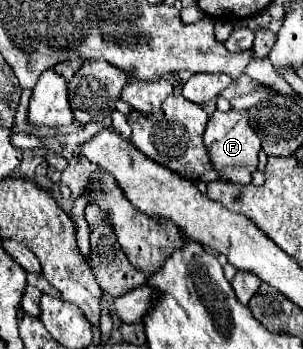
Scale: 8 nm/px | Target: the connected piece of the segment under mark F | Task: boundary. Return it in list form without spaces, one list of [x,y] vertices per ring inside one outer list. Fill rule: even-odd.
[[[214,111],[208,119],[204,131],[204,145],[212,157],[214,169],[222,173],[222,179],[232,183],[250,183],[250,175],[258,165],[258,151],[260,151],[260,137],[250,125],[248,111]]]

